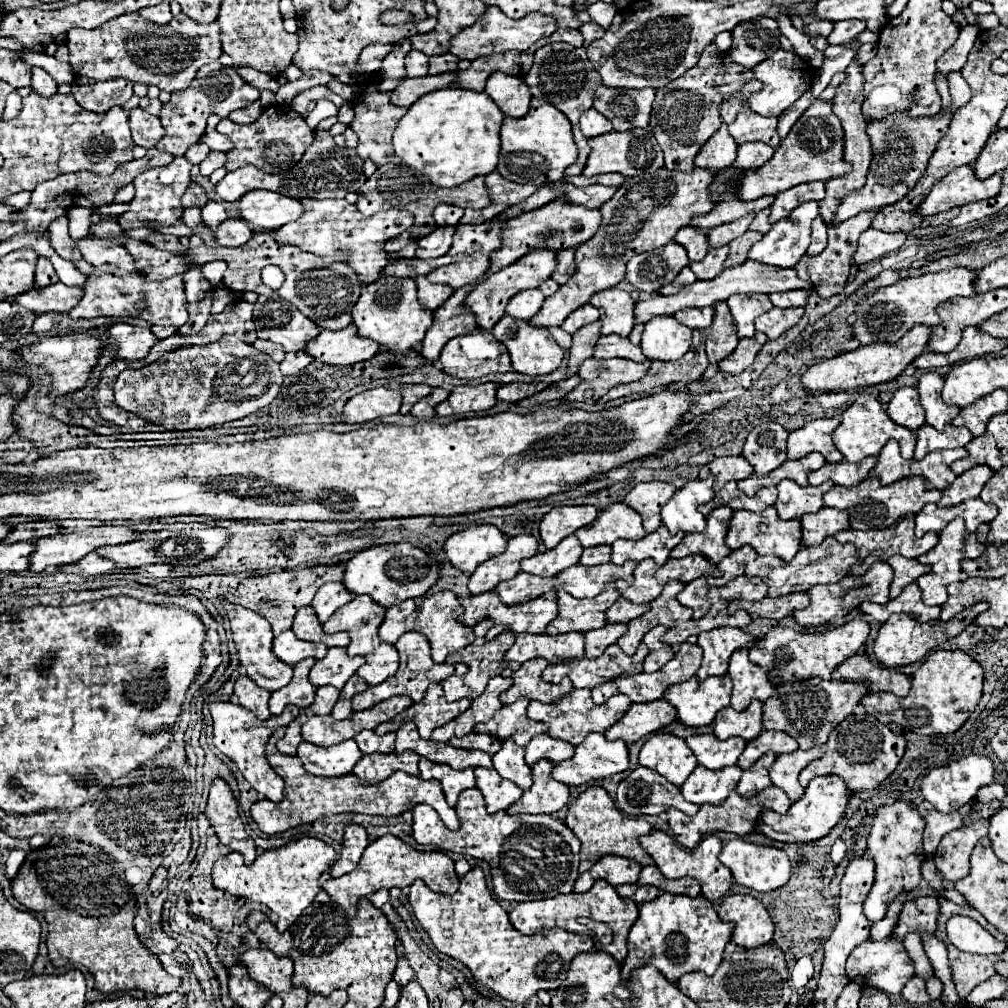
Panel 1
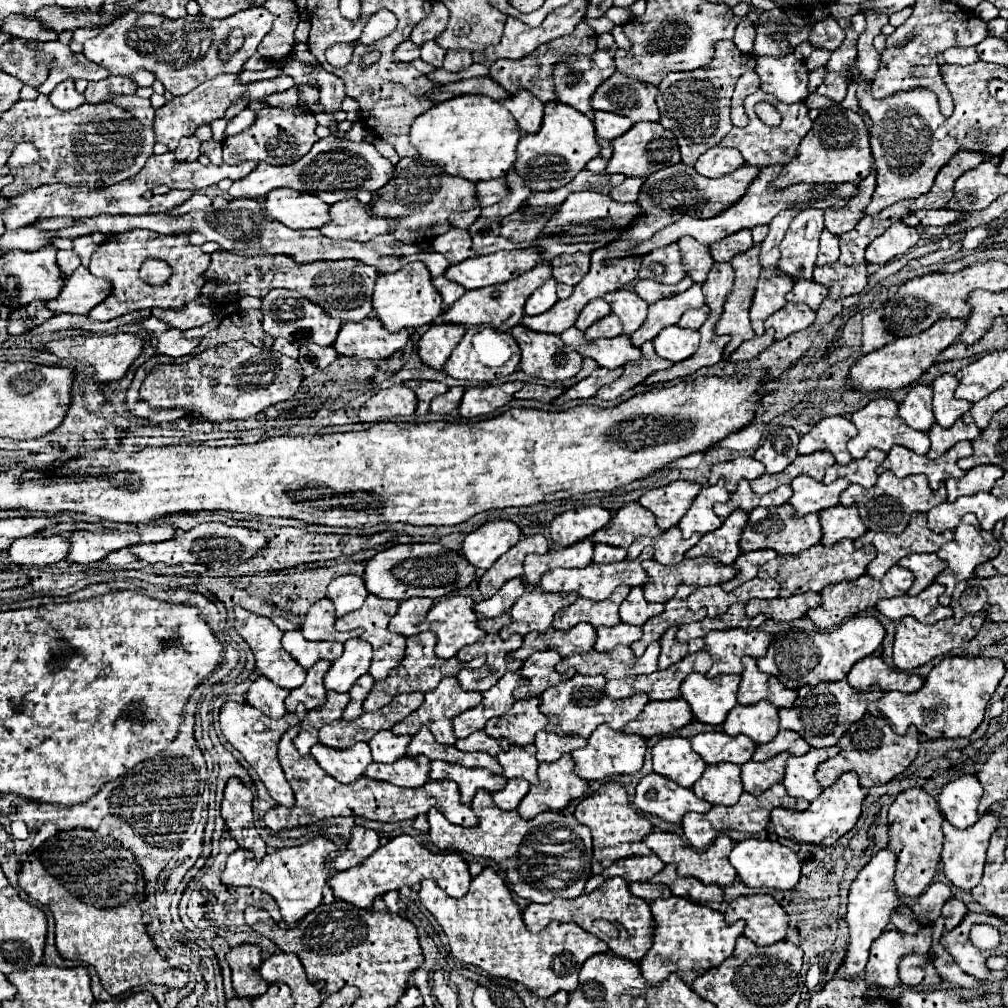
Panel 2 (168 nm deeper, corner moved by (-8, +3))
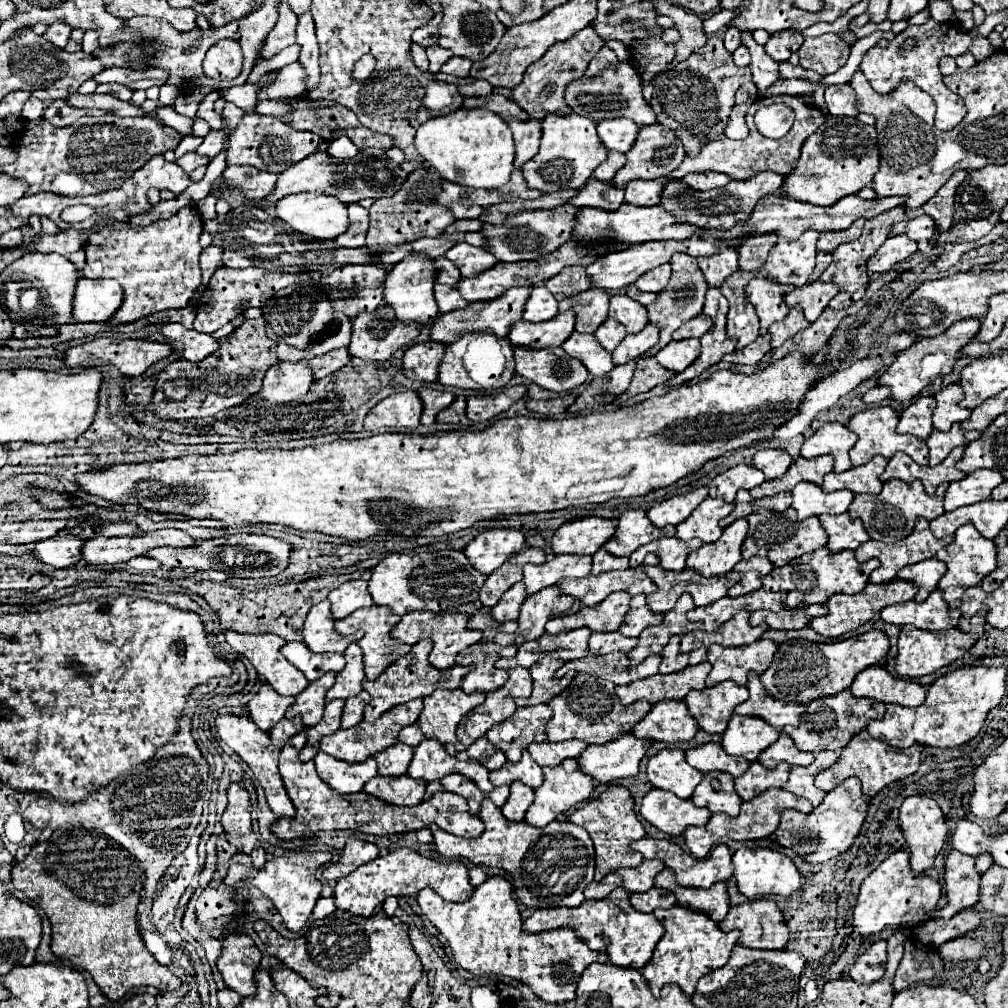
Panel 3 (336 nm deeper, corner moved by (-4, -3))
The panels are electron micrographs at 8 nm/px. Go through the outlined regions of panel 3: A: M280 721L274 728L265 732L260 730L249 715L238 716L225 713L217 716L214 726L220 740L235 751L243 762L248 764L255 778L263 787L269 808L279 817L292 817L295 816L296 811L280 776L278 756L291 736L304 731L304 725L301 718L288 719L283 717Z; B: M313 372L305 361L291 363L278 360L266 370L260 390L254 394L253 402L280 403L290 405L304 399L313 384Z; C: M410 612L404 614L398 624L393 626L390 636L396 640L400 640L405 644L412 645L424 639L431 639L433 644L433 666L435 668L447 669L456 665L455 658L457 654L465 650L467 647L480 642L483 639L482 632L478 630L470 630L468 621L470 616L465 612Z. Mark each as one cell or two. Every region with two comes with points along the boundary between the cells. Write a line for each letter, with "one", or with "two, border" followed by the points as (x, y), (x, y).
A: one
B: one
C: one

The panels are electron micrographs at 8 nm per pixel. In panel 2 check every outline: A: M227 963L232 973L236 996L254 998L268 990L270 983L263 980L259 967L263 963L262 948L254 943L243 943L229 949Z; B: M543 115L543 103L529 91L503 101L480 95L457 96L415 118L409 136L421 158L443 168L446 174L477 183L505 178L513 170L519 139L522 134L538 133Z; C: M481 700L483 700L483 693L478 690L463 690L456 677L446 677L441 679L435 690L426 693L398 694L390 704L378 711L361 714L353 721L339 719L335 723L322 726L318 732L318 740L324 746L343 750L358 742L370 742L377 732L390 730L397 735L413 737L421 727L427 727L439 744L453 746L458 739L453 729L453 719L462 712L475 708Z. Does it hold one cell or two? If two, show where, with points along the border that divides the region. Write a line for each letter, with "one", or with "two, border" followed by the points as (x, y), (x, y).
A: one
B: two, border (501, 101), (500, 103), (512, 116), (523, 133)
C: two, border (424, 693), (422, 703), (418, 708), (401, 719), (391, 730)

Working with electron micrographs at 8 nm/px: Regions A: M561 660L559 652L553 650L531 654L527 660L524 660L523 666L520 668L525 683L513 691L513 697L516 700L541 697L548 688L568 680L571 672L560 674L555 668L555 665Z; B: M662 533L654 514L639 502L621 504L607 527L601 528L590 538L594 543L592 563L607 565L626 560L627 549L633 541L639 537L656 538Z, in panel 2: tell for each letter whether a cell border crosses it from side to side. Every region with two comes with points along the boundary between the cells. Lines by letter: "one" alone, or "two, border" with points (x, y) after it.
A: one
B: two, border (594, 543), (608, 543), (626, 549)

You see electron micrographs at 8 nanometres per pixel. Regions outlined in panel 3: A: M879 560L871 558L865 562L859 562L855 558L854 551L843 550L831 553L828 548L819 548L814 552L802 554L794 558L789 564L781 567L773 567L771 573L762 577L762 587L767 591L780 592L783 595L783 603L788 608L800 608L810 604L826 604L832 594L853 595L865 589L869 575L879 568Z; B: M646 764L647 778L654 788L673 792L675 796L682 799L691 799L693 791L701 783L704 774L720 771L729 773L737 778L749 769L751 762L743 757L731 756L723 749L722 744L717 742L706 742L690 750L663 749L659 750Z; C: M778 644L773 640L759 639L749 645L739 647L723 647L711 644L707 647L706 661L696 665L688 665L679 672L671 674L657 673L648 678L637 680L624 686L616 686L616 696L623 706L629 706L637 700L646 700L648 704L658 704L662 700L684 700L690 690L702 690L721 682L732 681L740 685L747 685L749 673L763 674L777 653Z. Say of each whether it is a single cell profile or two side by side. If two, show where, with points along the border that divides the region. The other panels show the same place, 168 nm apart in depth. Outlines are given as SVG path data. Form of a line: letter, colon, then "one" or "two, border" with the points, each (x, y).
A: one
B: two, border (685, 751), (686, 761), (703, 775)
C: two, border (706, 661), (711, 666), (706, 675), (706, 686)

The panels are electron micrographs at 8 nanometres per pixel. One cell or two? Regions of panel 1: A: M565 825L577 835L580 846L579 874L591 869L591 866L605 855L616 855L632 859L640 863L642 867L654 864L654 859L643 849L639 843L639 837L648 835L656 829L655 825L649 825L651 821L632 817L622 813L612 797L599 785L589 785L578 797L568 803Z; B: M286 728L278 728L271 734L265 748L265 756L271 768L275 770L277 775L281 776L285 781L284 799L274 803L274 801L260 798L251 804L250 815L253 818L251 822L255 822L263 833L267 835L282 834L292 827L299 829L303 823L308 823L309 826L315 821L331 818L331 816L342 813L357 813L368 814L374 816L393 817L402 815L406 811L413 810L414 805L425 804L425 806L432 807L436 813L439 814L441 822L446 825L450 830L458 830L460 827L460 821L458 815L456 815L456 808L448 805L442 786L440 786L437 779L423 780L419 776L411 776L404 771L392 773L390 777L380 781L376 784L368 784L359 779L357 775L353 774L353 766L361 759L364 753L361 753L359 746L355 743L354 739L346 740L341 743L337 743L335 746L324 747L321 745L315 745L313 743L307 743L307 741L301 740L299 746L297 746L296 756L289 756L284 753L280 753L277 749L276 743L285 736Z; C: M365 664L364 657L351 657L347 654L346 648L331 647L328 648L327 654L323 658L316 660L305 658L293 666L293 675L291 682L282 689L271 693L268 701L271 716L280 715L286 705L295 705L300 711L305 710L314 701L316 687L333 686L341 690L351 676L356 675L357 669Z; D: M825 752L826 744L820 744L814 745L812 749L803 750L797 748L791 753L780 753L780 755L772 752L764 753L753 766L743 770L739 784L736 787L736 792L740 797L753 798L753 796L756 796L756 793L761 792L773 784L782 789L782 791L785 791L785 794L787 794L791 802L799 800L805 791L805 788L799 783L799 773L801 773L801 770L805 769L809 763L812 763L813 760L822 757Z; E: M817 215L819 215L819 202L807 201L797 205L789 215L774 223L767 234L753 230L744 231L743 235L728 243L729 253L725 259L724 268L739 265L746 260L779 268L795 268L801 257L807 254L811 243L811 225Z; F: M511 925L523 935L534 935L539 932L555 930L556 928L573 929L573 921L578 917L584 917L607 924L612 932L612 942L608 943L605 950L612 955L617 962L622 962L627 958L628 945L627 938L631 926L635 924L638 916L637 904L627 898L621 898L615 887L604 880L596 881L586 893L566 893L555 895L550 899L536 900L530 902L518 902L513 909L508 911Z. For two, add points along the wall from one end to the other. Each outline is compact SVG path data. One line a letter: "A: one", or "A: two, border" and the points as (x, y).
A: one
B: two, border (295, 756), (302, 763), (303, 767), (313, 775), (338, 776), (352, 772)
C: two, border (316, 660), (307, 676), (308, 680), (315, 687)
D: two, border (777, 755), (768, 771), (768, 777), (772, 783)
E: two, border (763, 234), (748, 249), (748, 259)
F: one

